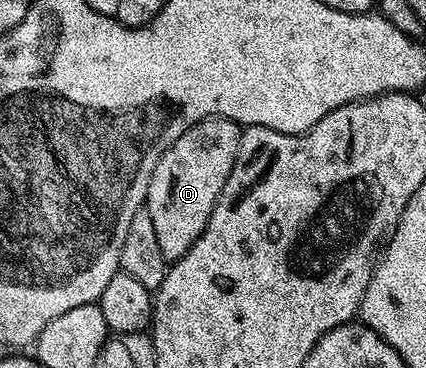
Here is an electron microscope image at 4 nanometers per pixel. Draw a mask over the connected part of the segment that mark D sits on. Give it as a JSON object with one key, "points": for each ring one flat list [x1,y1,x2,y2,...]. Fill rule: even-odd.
{"points":[[206,118,197,122,180,140,176,140,160,156,156,168,152,172,152,180,148,184,144,208,148,216,152,216,152,224,160,244,160,252,164,252,167,263,177,262,196,244,198,237,208,224,208,216,212,216,212,208,216,208,216,200,220,200,220,192,224,192,224,184,232,172,232,164,238,155,243,127,227,118]]}

